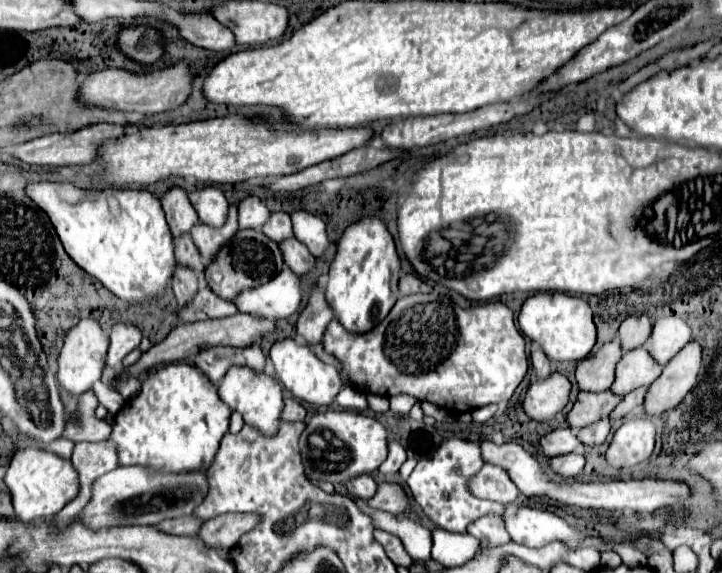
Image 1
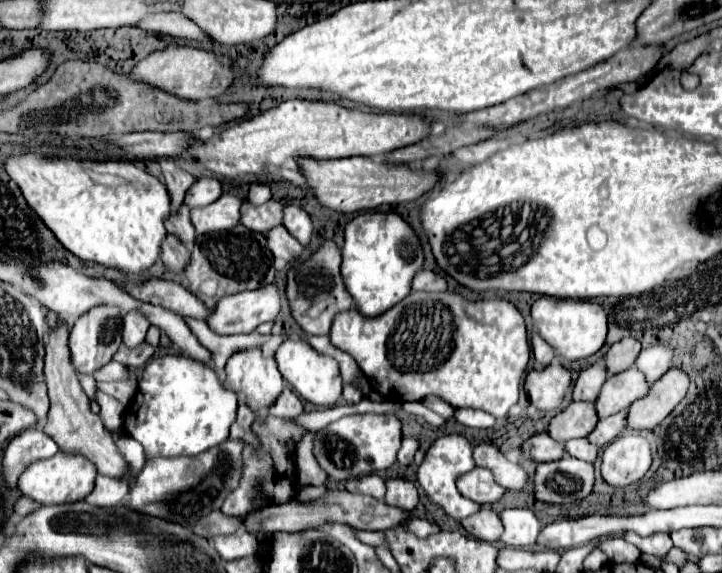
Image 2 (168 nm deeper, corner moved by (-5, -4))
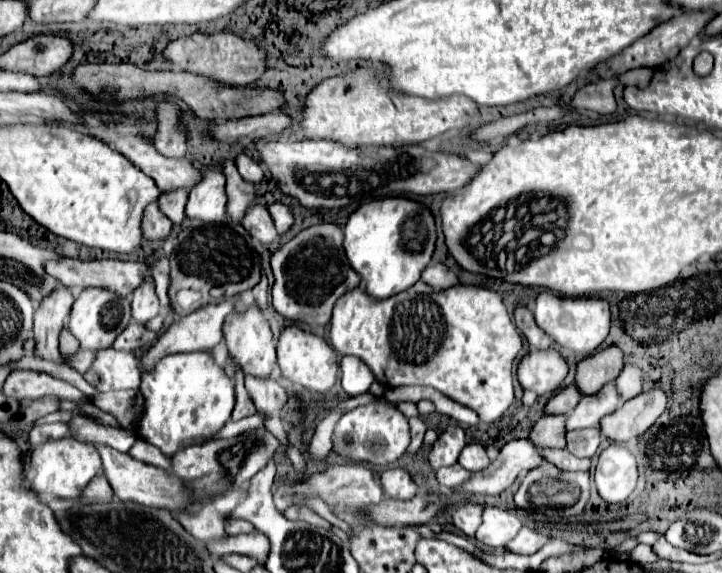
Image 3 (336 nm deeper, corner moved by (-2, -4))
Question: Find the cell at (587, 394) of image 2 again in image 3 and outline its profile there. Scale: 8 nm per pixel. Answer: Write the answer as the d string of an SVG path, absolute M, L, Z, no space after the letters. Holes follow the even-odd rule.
M572 383L572 385L564 387L560 393L556 393L556 395L548 401L548 405L546 405L546 413L550 413L550 415L570 413L570 411L578 405L580 399L582 399L582 393L580 393L578 385Z

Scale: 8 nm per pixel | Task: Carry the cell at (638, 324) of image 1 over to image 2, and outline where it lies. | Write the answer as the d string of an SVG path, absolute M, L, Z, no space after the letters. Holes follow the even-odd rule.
M625 337L619 343L613 343L609 347L607 355L603 357L609 375L615 375L615 373L621 373L621 371L629 369L635 363L639 351L641 351L641 343L633 337Z

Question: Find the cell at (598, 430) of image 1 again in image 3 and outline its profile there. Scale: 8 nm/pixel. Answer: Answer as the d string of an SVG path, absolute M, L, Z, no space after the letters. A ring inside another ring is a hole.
M542 449L542 457L560 469L570 469L570 471L590 469L590 459L578 459L576 455L570 455L570 451L566 449Z

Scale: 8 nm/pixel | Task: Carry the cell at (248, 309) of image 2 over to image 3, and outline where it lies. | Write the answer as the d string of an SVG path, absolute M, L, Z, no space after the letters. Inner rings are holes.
M228 299L228 301L222 301L222 303L210 303L206 307L200 307L196 309L194 313L186 315L186 317L180 317L176 319L170 329L156 341L156 345L152 345L144 357L142 357L142 365L146 369L154 367L154 363L166 355L172 355L172 353L188 353L188 351L204 351L204 349L212 349L214 345L218 345L222 339L224 339L224 333L222 333L222 327L224 327L224 321L228 315L236 313L236 299Z

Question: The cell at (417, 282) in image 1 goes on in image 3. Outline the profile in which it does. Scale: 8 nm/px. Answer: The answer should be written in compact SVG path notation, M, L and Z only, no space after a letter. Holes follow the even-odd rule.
M436 263L436 265L428 265L428 267L424 269L422 281L424 281L426 285L442 291L442 289L448 289L448 287L456 285L456 283L458 283L458 277L456 277L446 265Z

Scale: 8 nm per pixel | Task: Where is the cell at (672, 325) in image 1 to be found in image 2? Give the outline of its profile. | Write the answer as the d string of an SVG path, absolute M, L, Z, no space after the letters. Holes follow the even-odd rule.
M667 345L647 347L635 359L635 367L645 375L647 383L655 383L671 365L673 351Z

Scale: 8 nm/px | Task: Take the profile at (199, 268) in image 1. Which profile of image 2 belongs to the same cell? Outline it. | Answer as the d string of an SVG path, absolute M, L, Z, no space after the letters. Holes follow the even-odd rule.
M179 207L179 211L173 215L169 215L165 219L165 229L173 235L177 235L179 239L183 239L183 243L187 247L193 247L195 243L195 229L193 229L193 223L189 219L189 207Z

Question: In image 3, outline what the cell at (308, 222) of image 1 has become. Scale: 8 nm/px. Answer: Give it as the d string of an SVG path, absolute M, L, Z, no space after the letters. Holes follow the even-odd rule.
M274 203L274 205L268 207L268 211L270 211L270 215L274 219L274 225L276 225L280 235L290 231L290 227L294 225L294 215L290 213L290 209L284 203Z

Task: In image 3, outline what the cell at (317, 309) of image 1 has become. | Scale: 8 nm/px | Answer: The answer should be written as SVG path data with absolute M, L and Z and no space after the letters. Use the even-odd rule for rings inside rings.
M318 223L300 231L272 255L272 271L276 279L272 287L272 305L282 317L308 325L330 323L336 299L360 285L360 277L354 275L344 255L342 241L344 233L340 227L332 223Z

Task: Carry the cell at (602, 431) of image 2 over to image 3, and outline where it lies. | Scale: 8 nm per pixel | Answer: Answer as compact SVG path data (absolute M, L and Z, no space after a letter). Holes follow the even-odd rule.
M588 427L588 429L574 429L566 433L568 439L568 451L574 453L576 457L588 457L592 459L594 453L600 447L602 441L602 431L600 427Z

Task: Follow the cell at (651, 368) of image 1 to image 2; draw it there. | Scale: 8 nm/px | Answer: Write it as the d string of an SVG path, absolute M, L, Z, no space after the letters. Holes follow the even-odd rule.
M635 367L611 375L605 381L605 387L601 387L601 393L595 401L595 411L599 419L605 419L613 413L619 413L627 409L635 399L641 399L649 391L649 383L645 383L645 377L641 371L635 371Z

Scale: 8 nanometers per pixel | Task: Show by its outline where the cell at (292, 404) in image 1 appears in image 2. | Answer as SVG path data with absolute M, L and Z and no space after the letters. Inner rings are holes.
M285 387L281 395L275 399L275 403L269 407L269 415L281 417L281 419L293 419L299 413L303 413L303 405L289 387Z

